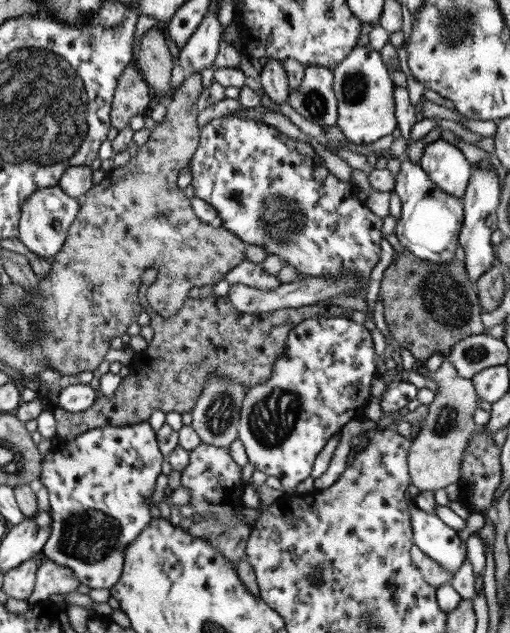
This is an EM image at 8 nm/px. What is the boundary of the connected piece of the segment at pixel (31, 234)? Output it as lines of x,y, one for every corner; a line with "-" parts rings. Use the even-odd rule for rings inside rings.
59,186
35,190
21,204
19,218
19,239
33,254
39,254
47,261
53,260
65,244
69,227
73,224
81,208
81,198
73,198
65,194

